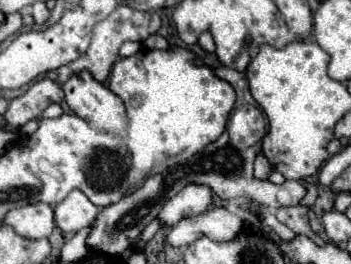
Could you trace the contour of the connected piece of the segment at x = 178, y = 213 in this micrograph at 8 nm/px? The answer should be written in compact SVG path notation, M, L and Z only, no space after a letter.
M188 185L180 193L176 193L168 203L162 207L158 219L162 227L176 225L180 219L188 215L200 215L208 209L212 201L212 189L206 185Z

